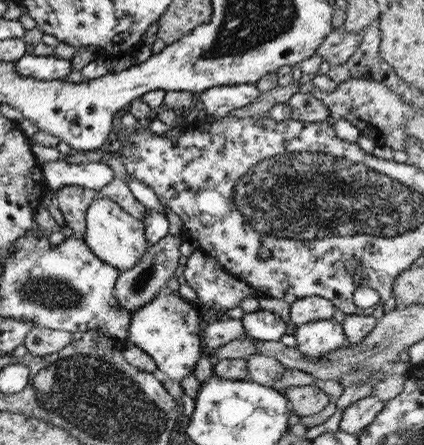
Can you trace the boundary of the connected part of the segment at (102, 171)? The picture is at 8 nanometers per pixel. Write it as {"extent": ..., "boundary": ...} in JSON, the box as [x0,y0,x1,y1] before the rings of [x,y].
{"extent":[41,157,115,191],"boundary":[[[63,157],[43,162],[41,173],[51,191],[70,185],[98,190],[115,178],[113,170],[103,160],[72,164],[64,161]]]}

